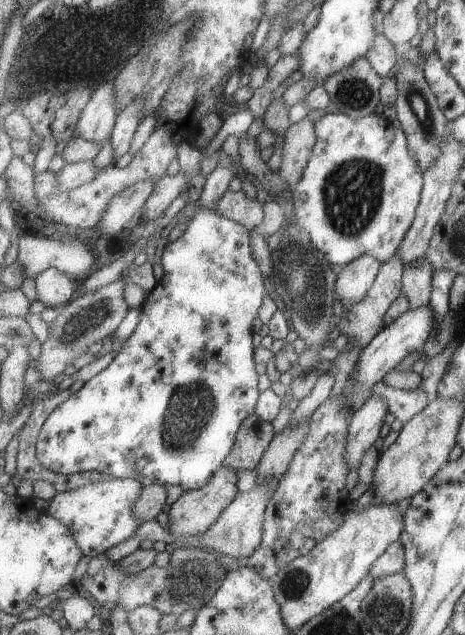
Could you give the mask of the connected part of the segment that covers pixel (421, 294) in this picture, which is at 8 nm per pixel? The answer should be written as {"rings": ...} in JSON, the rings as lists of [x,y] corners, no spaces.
{"rings":[[[426,257],[405,266],[403,294],[410,300],[411,308],[424,307],[431,302],[435,274]]]}

